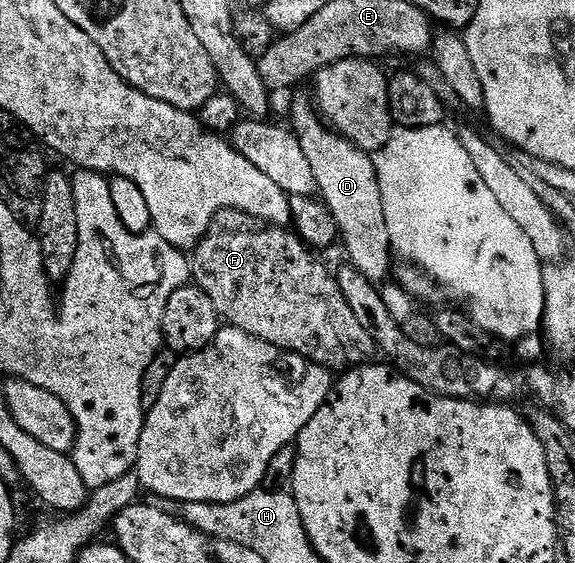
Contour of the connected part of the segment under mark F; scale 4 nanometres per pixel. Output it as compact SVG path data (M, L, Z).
M225 208L213 216L208 231L191 253L191 279L197 288L204 291L206 298L214 302L214 310L225 325L240 328L254 338L285 348L287 352L331 370L371 361L372 352L377 351L373 333L364 328L358 322L357 315L350 310L333 269L328 269L316 256L319 255L295 231L278 224L268 224L249 212Z

